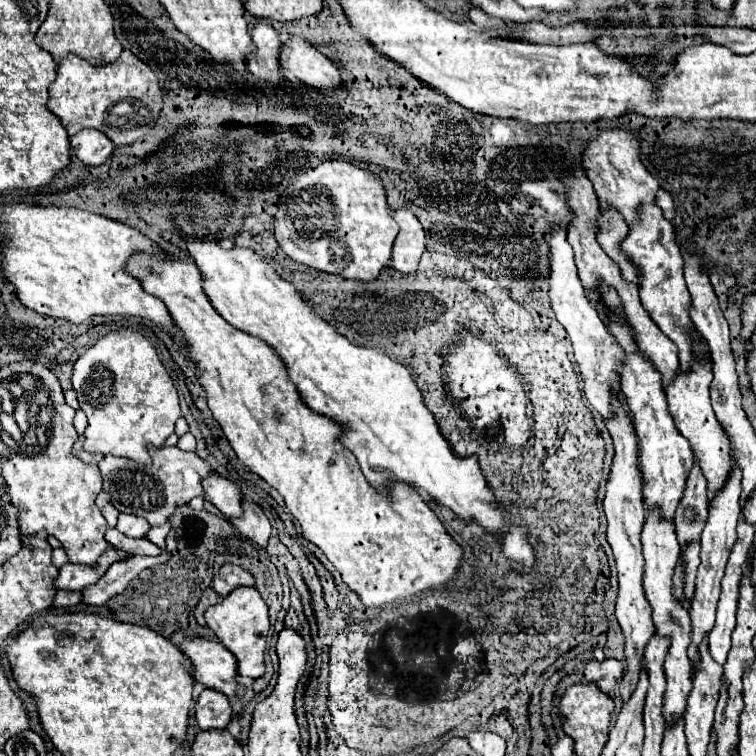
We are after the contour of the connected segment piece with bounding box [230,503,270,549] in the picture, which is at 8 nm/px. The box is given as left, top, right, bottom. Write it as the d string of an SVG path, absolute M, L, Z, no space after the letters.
M244 503L244 515L240 519L230 521L244 539L256 543L258 547L266 549L270 539L270 521L264 511L254 503Z

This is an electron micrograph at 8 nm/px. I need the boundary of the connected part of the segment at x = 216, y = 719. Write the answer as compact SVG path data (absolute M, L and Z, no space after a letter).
M204 689L196 701L196 721L200 729L224 729L232 719L232 707L226 695Z

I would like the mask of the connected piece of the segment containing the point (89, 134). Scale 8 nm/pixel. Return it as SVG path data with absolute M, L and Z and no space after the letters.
M94 129L80 131L70 139L70 143L72 143L72 153L88 167L102 165L114 151L114 143L110 143L110 139L102 135L102 131Z

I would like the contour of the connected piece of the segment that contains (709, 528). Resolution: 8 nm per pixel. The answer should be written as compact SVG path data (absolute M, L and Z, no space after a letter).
M730 449L730 463L732 469L728 473L726 483L722 485L722 489L712 497L710 501L710 515L706 521L706 527L702 531L702 551L700 551L700 565L696 571L696 589L694 589L694 599L692 599L692 607L690 607L690 617L692 617L692 643L688 647L688 659L690 665L696 667L700 663L700 651L698 645L702 643L702 639L708 635L708 631L712 631L714 627L714 615L716 615L716 603L718 603L718 595L720 595L720 581L728 563L728 555L734 547L734 539L736 539L736 523L740 517L740 467L736 463L736 453L734 449Z

